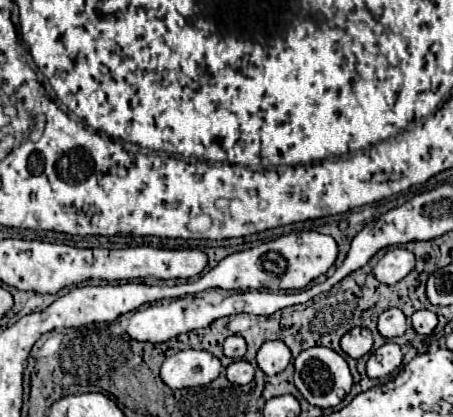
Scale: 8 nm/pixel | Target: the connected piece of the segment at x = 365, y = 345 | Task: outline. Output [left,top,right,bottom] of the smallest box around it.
[341,329,373,359]

